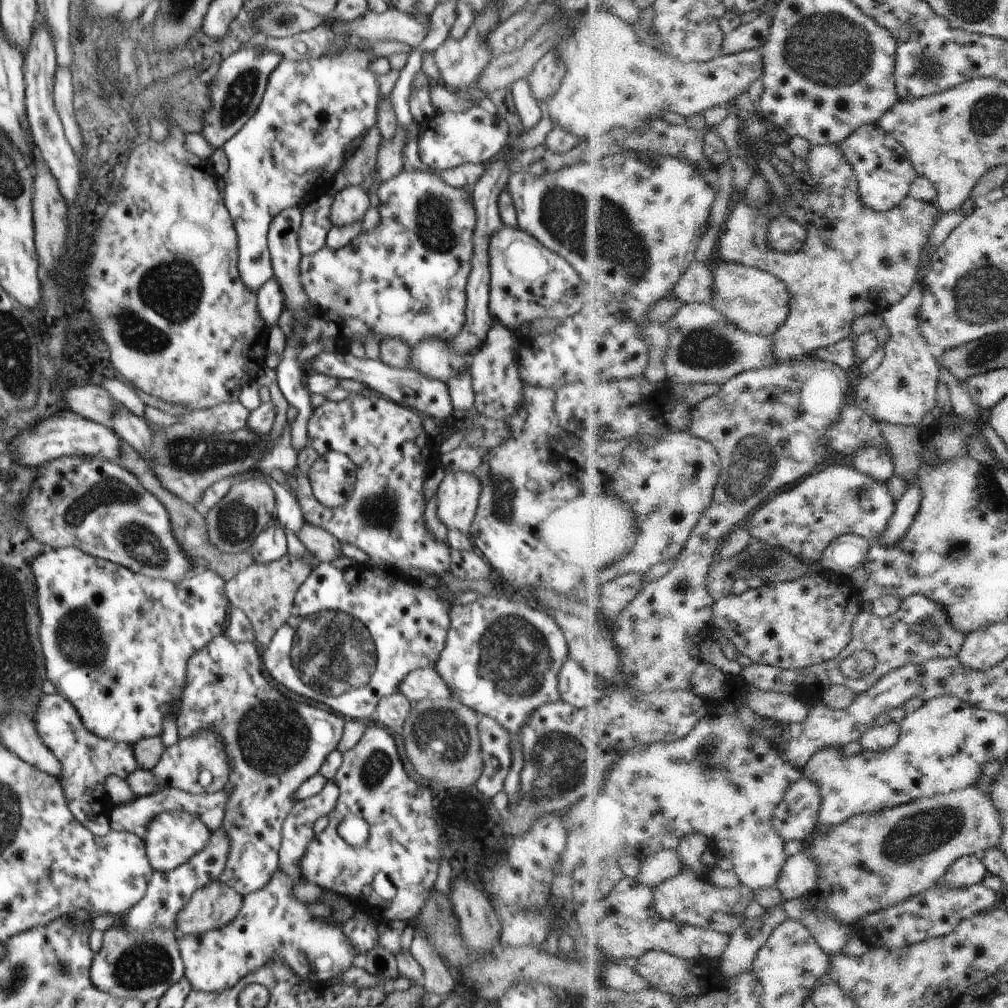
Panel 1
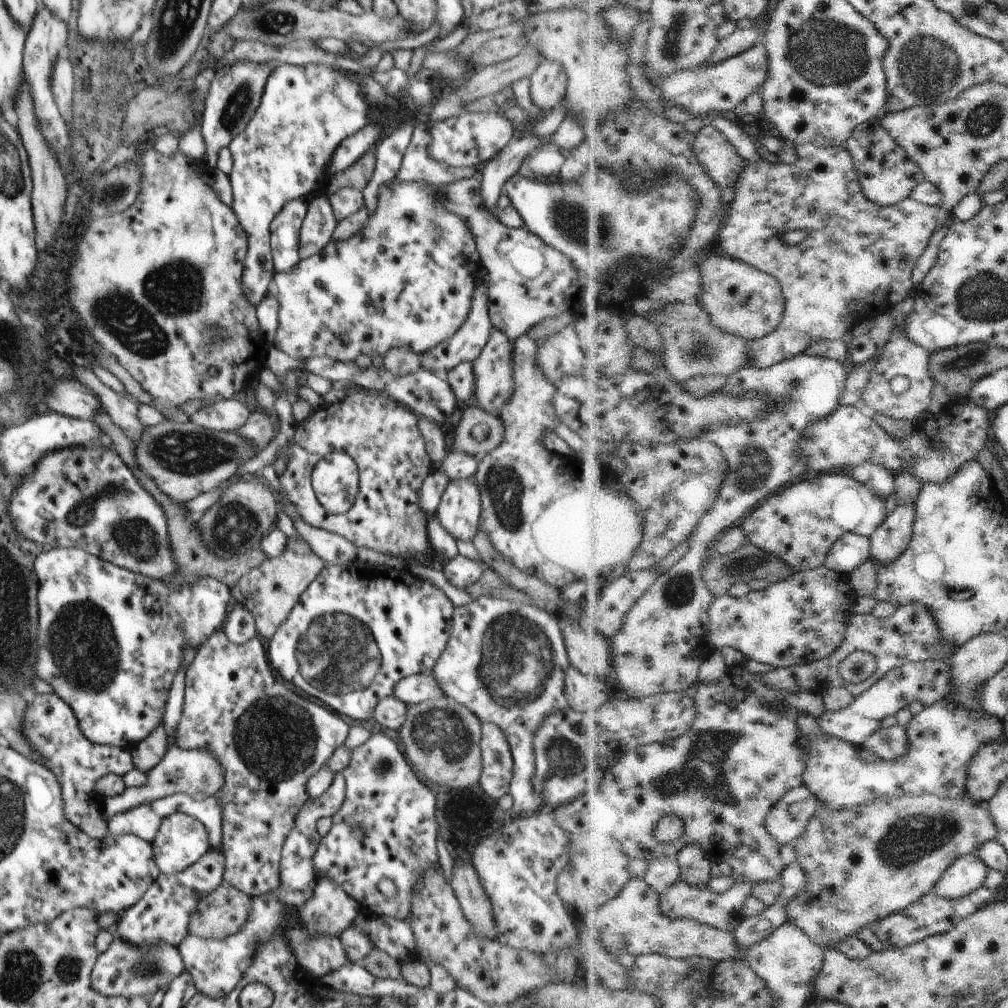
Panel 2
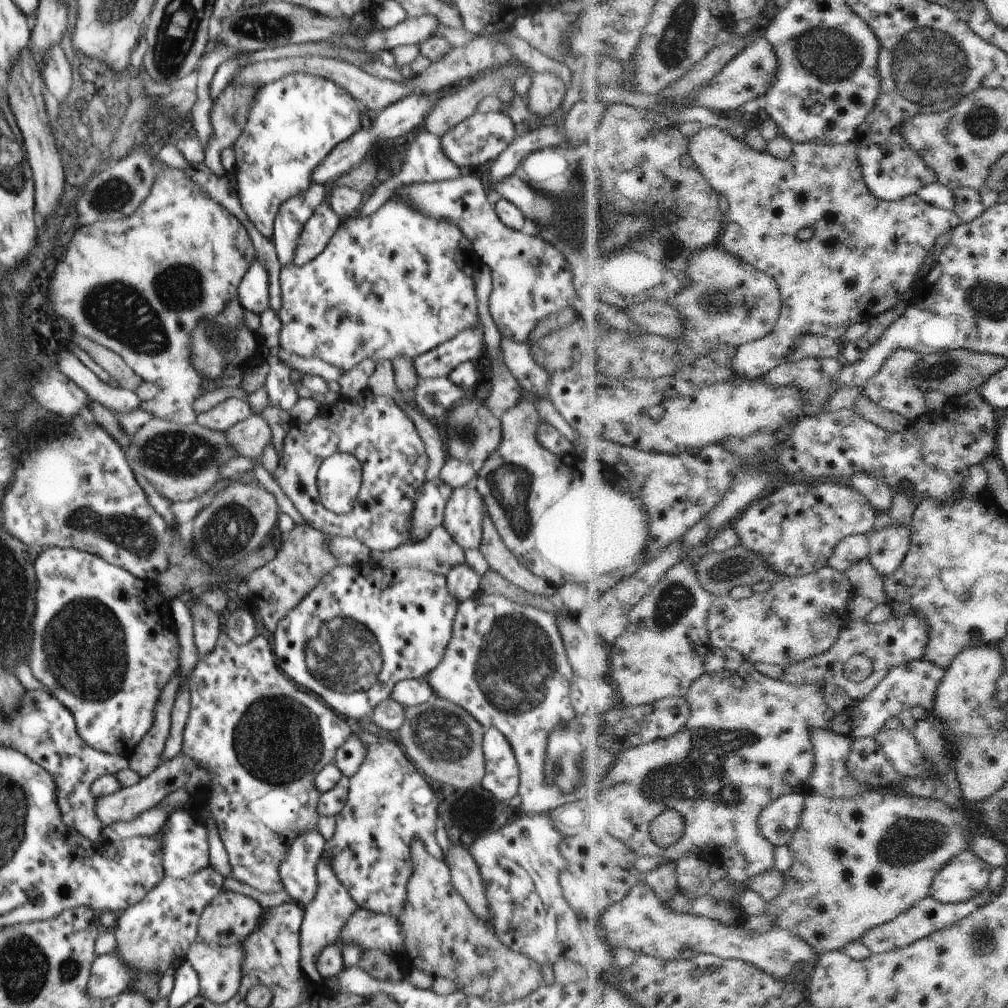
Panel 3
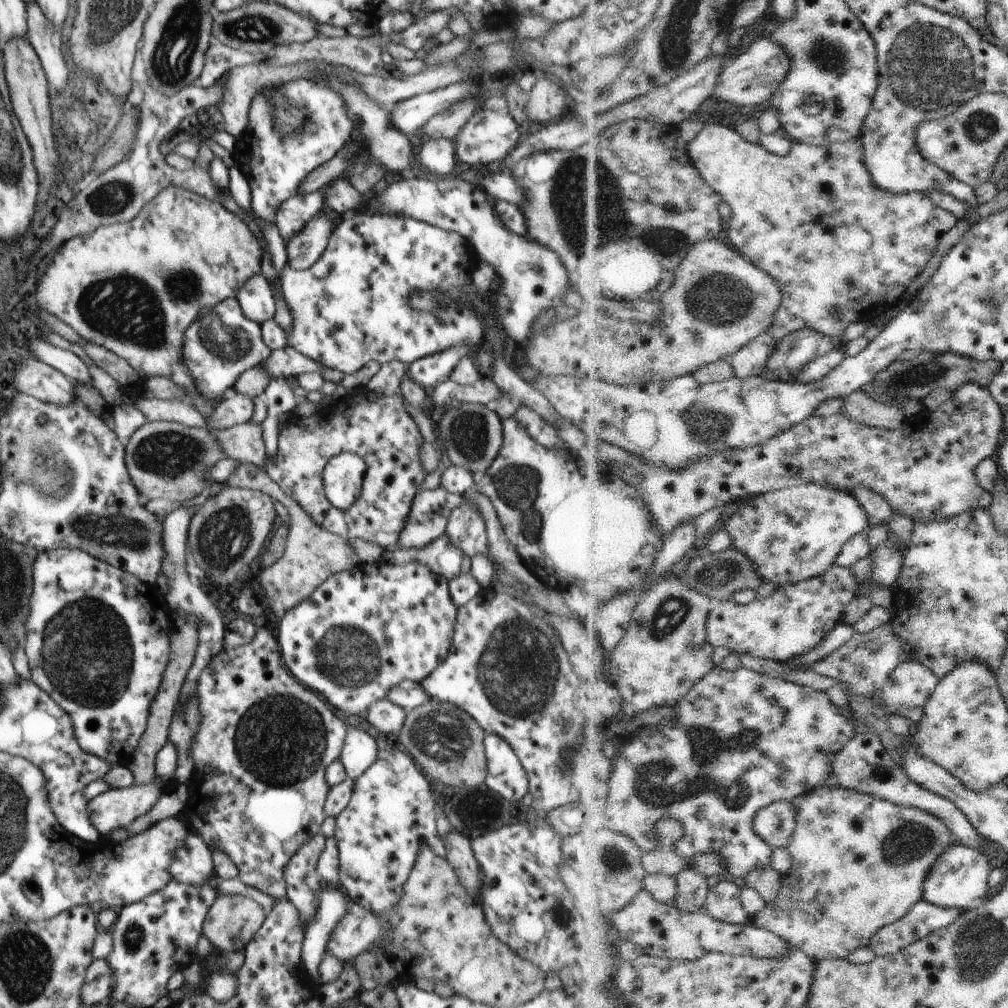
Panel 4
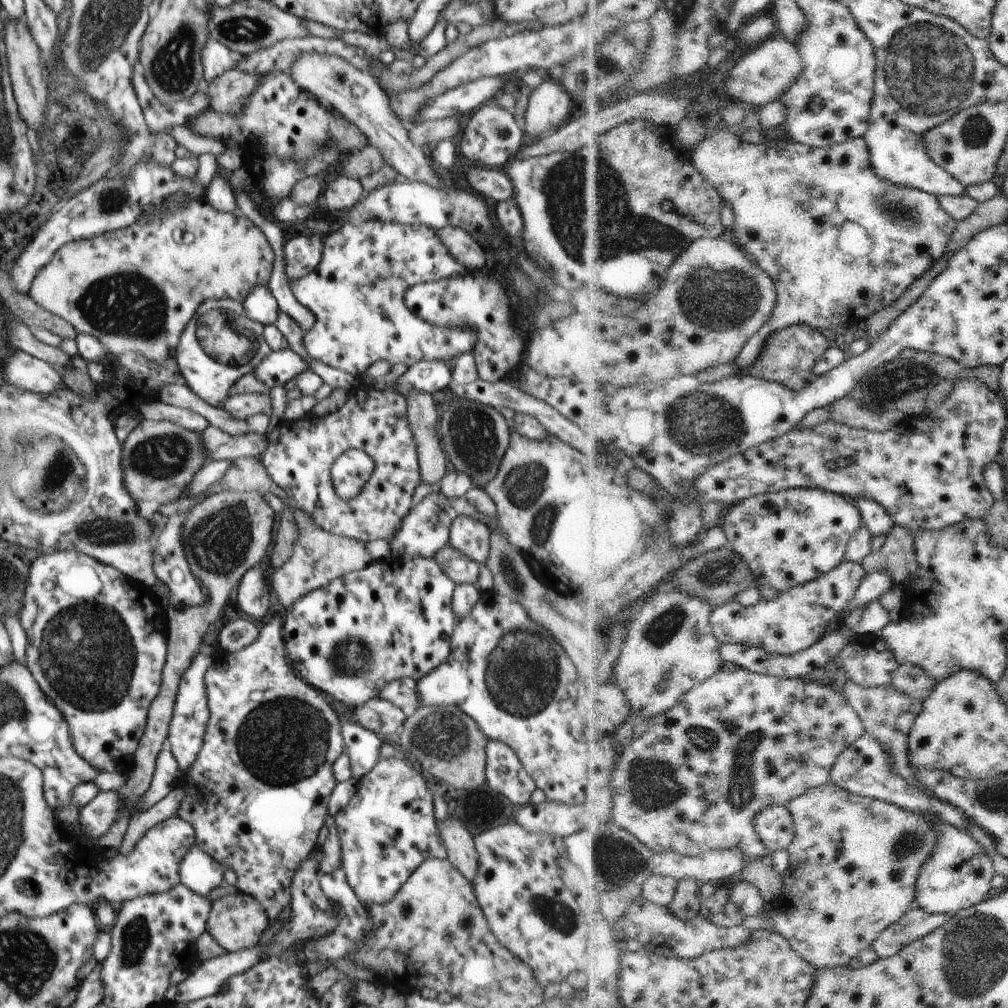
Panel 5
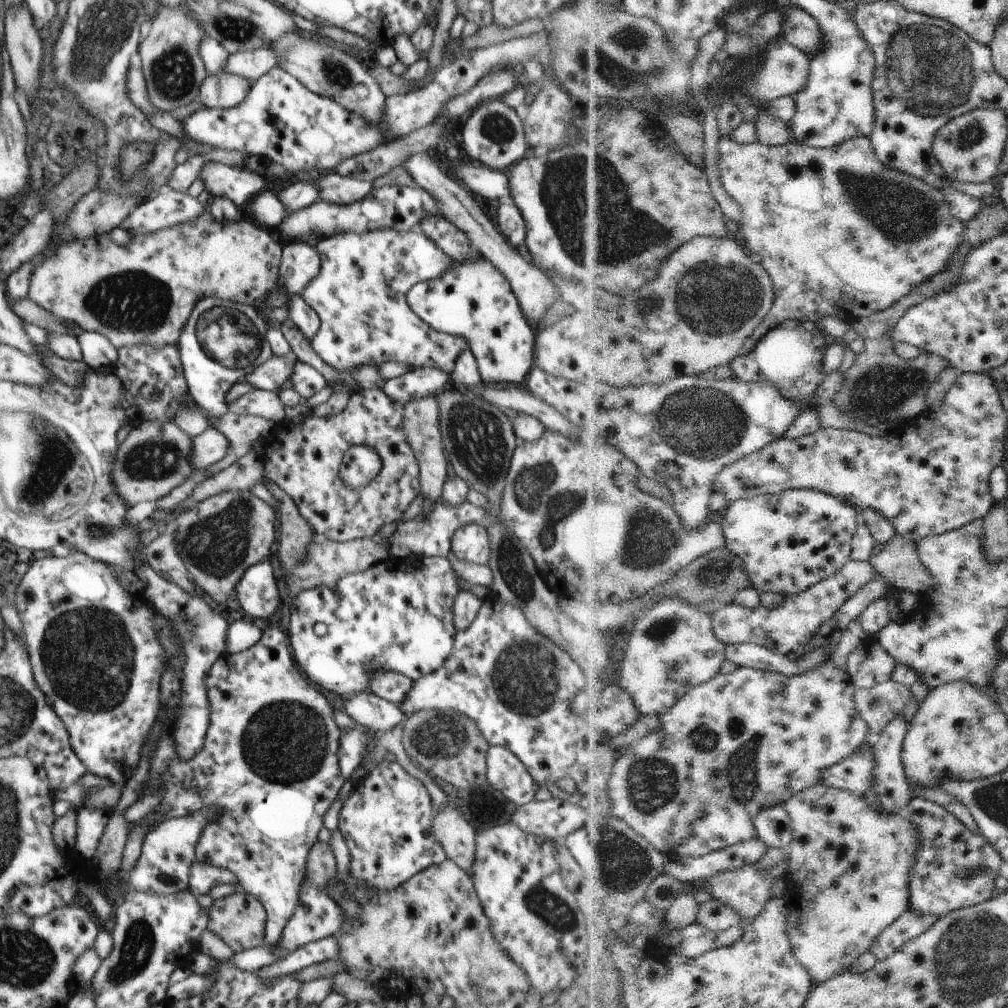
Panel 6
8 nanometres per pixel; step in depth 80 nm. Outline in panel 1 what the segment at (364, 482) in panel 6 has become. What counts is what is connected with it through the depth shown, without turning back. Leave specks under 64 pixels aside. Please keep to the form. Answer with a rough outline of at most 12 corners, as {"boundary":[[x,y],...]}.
{"boundary":[[329,451],[309,471],[318,502],[342,506],[354,491],[356,466]]}

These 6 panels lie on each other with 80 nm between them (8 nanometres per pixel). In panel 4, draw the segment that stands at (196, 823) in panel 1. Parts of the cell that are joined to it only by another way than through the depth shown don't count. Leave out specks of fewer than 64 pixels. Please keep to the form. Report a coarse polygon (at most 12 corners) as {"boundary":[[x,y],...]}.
{"boundary":[[188,829],[168,872],[177,882],[200,886],[215,876],[212,853]]}

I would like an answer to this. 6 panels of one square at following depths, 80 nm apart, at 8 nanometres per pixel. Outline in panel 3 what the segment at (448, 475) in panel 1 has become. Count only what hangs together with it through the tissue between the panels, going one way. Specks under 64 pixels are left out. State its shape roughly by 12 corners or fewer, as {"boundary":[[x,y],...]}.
{"boundary":[[473,484],[452,489],[441,526],[463,550],[482,542],[484,506]]}

